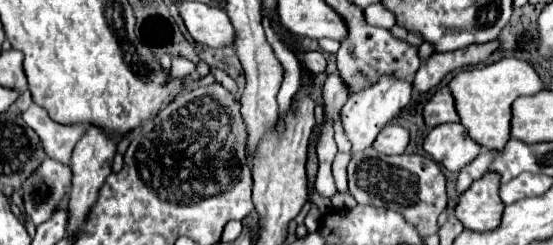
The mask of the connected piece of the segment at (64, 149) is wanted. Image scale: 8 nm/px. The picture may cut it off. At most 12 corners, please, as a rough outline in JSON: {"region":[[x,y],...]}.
{"region":[[38,104],[22,116],[52,160],[70,164],[86,124],[58,124]]}

